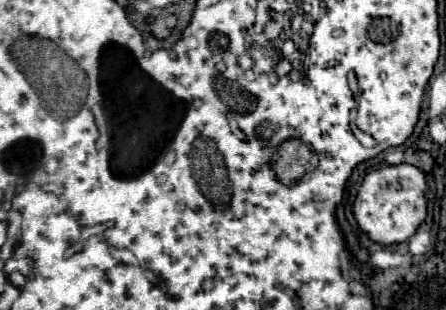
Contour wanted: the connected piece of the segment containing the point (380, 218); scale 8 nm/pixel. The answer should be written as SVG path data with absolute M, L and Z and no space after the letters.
M391 165L369 173L353 201L353 215L359 229L379 245L397 245L407 241L427 215L425 189L425 175L413 165Z

